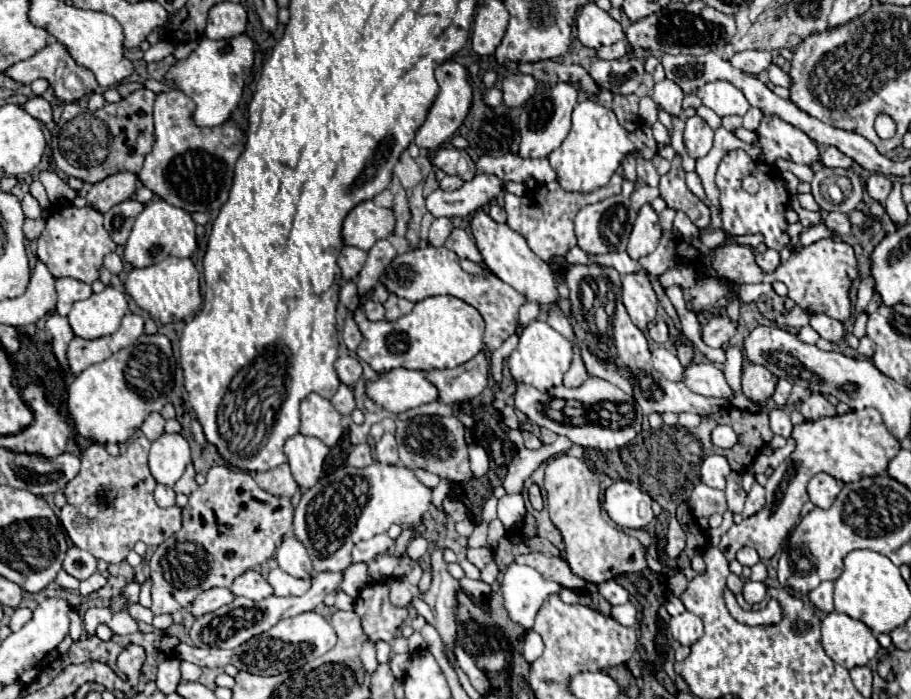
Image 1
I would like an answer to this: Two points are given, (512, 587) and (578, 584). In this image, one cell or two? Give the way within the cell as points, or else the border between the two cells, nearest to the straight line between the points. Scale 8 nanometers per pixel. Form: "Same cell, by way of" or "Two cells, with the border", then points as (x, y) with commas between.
Two cells, with the border (515, 562), (519, 565), (526, 565), (536, 569), (543, 579), (555, 581), (562, 588)

